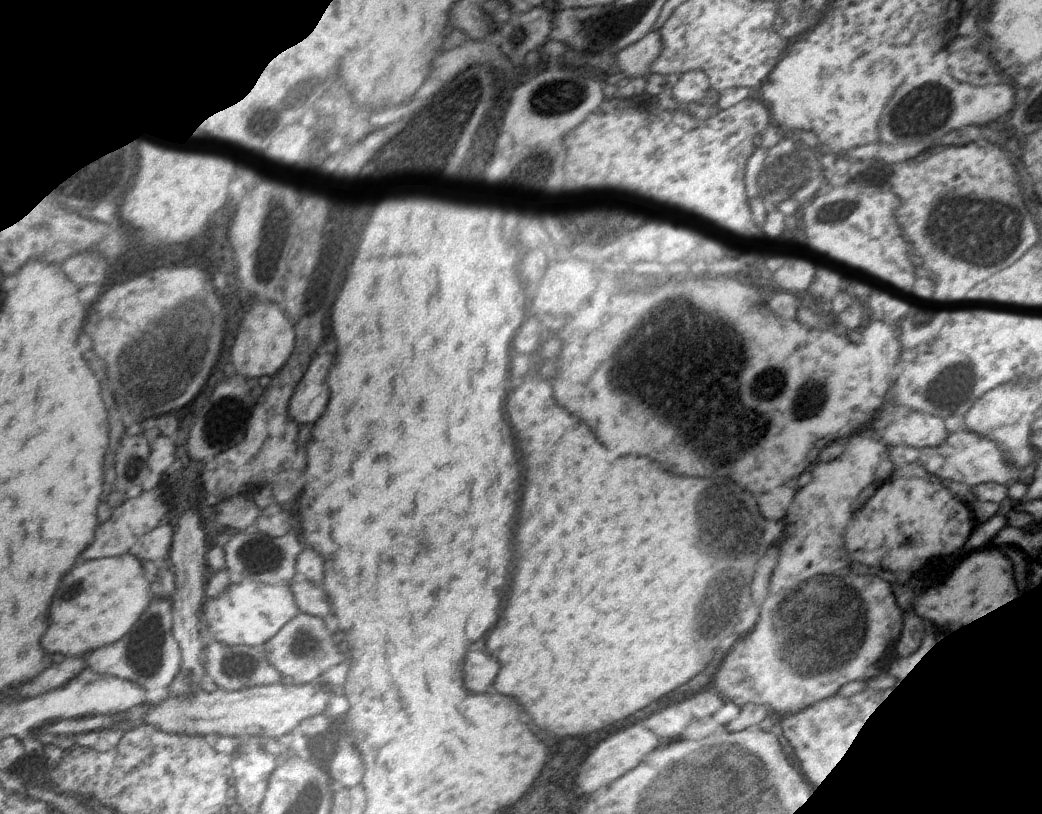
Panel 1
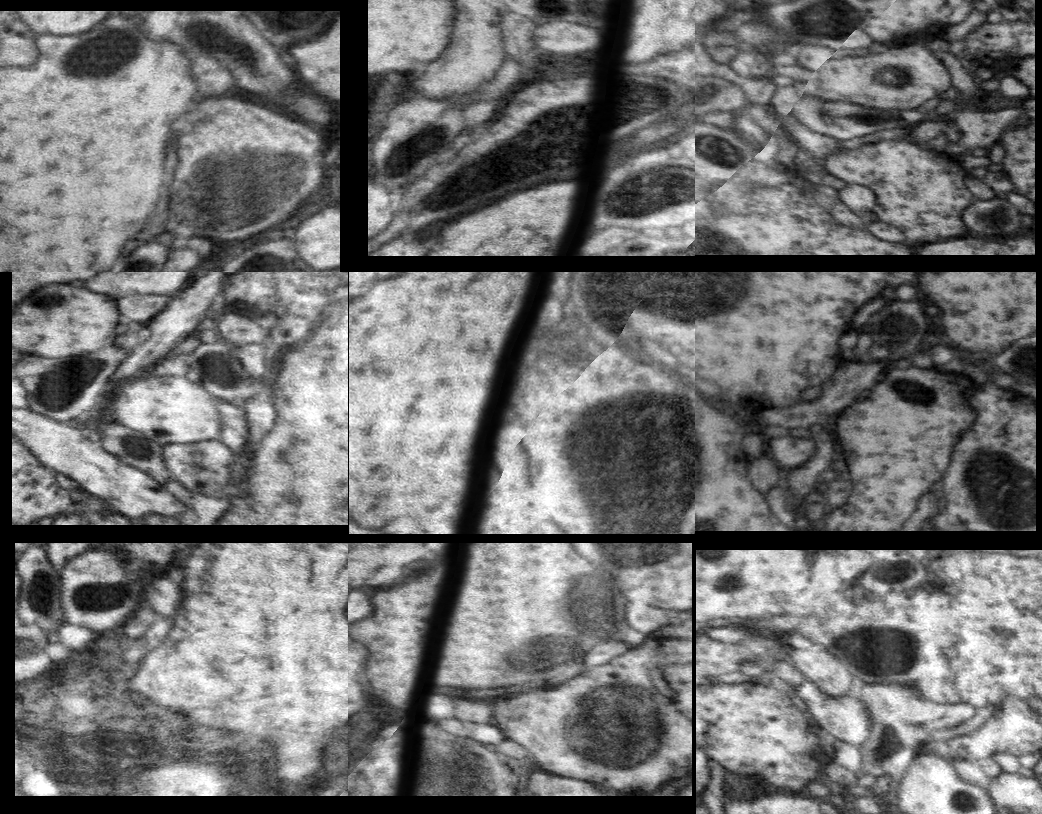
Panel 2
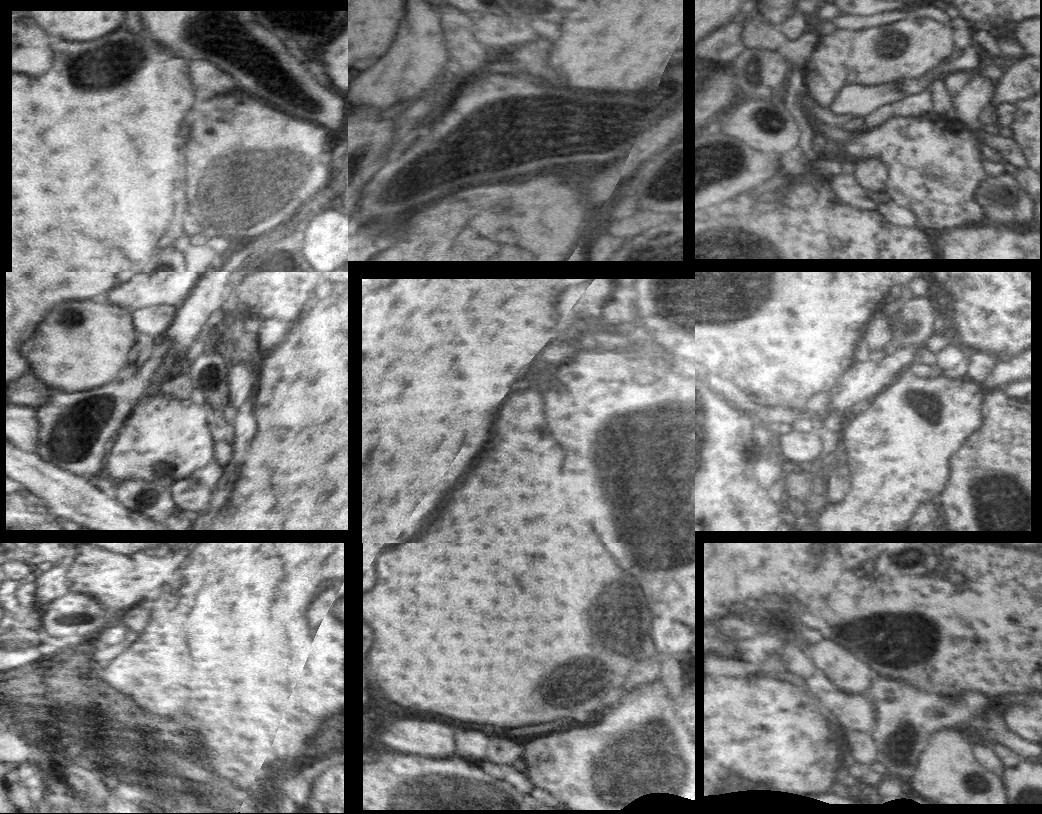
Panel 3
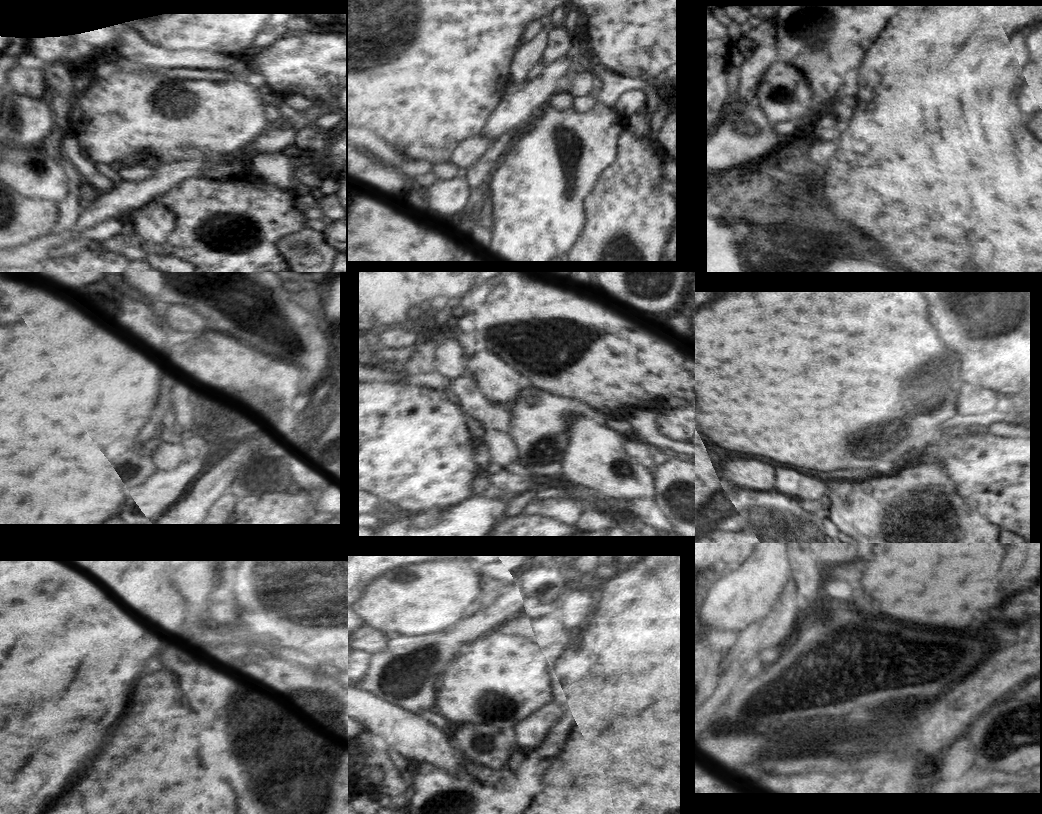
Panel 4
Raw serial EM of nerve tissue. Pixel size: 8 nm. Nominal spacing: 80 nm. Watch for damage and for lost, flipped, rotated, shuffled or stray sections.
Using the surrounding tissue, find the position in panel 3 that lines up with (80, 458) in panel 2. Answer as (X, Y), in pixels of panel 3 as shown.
(94, 506)

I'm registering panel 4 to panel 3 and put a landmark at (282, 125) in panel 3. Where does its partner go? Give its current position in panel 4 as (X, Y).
(262, 365)

